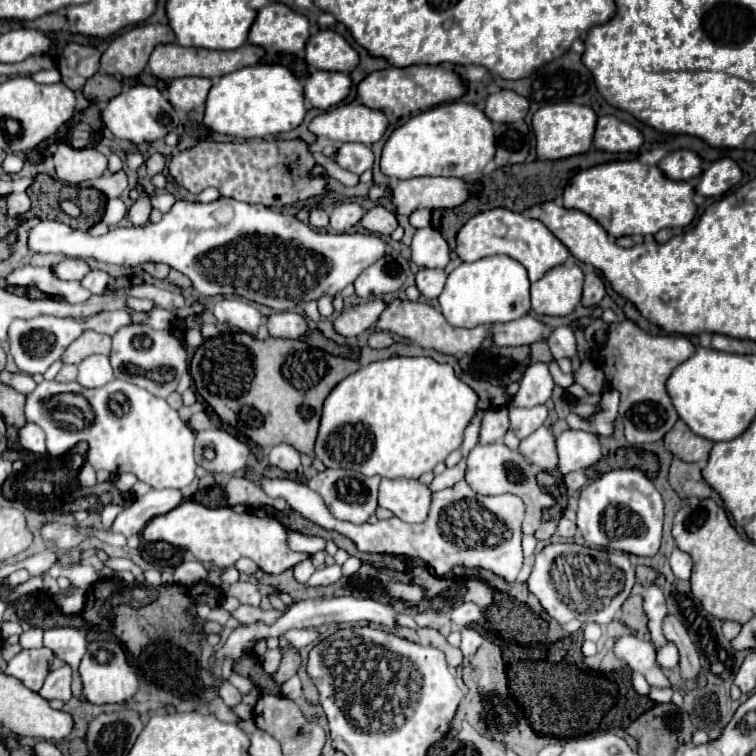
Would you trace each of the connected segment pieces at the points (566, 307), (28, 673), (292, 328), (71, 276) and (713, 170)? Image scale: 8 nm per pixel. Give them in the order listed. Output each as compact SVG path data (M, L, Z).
M561 264L531 284L531 306L537 314L567 316L583 294L583 272L577 264Z
M33 648L21 650L7 666L5 674L19 678L29 690L39 692L45 676L49 674L49 666L53 662L53 652L49 648Z
M275 312L267 318L269 334L275 338L301 338L307 332L307 320L297 312Z
M67 258L59 264L55 264L53 270L55 270L57 278L61 278L61 280L81 280L81 278L85 278L85 274L91 272L91 268L85 260L75 260L75 258Z
M721 158L707 168L697 180L697 194L707 198L719 198L727 194L743 178L741 168L731 158Z

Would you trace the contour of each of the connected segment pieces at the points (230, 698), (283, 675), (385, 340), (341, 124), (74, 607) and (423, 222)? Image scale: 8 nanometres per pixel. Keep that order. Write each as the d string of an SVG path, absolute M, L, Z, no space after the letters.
M225 682L223 686L221 686L221 690L219 690L219 694L221 694L221 698L223 698L223 702L227 704L227 706L237 706L239 702L241 702L241 692L235 688L235 686L231 686L229 682Z
M287 648L287 650L283 652L281 664L279 664L277 672L275 672L275 682L277 682L277 684L287 682L291 676L295 676L295 674L297 674L299 666L301 666L299 650L297 650L297 648Z
M373 332L369 336L369 342L367 342L371 348L387 348L393 344L393 338L389 336L389 332Z
M343 104L311 120L309 130L335 142L361 142L371 146L381 140L389 122L381 110L363 104Z
M81 588L71 590L69 594L57 594L53 598L55 598L55 602L59 602L63 614L79 614L85 606L85 590L81 590Z
M415 210L411 216L409 216L411 224L415 228L425 228L431 224L431 210Z

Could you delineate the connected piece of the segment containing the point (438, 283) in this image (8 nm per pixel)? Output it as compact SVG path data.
M423 268L417 272L417 288L425 298L437 298L443 292L447 274L439 268Z

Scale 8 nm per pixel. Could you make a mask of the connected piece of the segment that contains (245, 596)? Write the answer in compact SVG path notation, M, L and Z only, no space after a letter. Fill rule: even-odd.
M239 580L239 582L231 584L229 594L235 596L241 604L249 604L249 606L255 606L255 608L261 604L261 598L263 598L259 588L251 582L245 582L245 580Z

